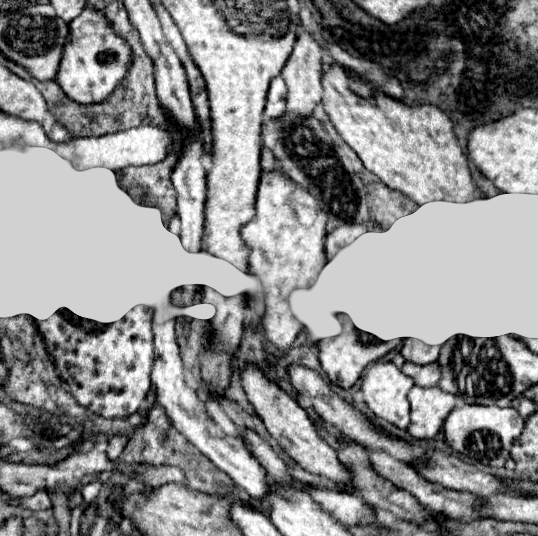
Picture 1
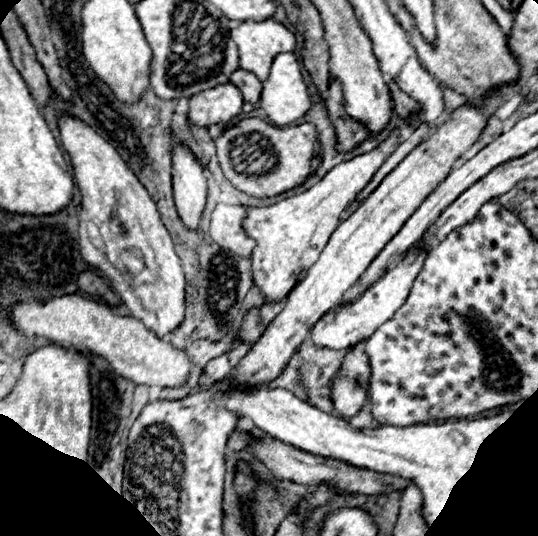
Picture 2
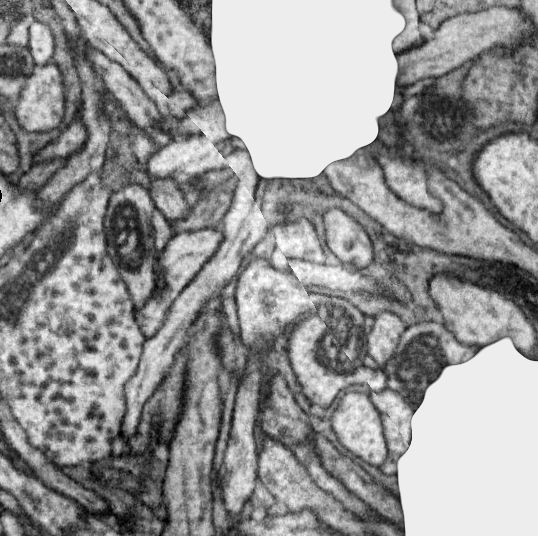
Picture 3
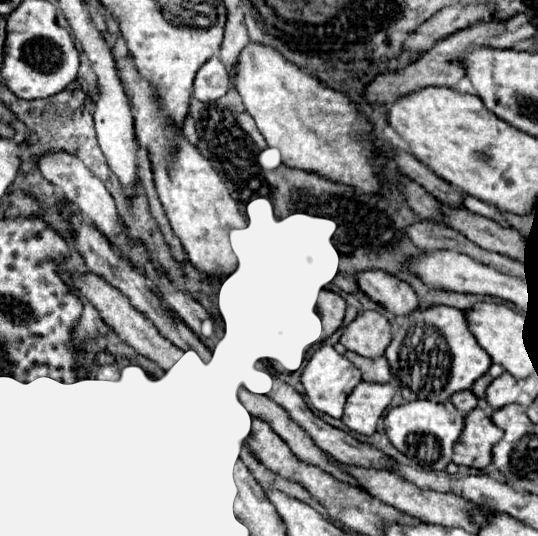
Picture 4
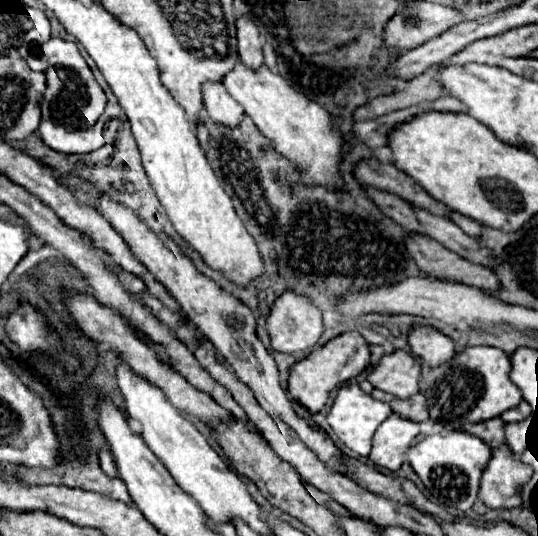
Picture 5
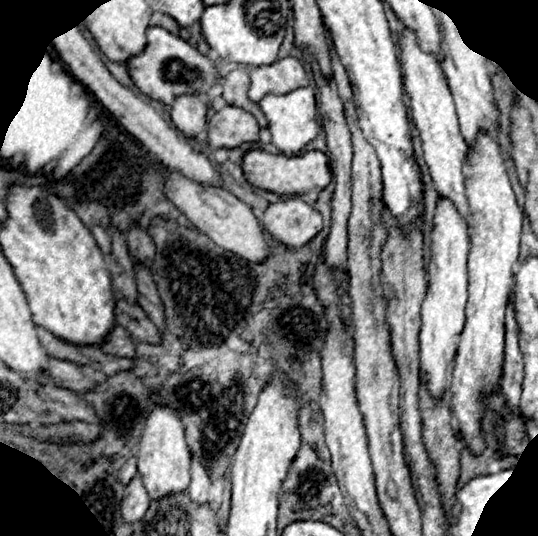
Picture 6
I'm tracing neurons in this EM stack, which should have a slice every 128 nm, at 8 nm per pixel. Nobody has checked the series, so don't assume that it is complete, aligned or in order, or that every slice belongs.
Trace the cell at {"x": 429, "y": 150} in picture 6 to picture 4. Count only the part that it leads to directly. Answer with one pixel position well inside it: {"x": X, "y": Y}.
{"x": 308, "y": 531}

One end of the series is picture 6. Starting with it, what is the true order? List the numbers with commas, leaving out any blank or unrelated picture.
6, 5, 4, 1, 2, 3

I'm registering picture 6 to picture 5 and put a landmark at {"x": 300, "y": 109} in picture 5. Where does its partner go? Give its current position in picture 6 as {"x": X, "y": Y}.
{"x": 145, "y": 397}

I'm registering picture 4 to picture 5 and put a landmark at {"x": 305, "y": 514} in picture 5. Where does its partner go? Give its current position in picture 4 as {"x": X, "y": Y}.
{"x": 269, "y": 455}

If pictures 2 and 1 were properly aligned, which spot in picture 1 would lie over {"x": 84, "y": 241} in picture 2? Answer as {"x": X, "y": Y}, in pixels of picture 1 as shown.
{"x": 456, "y": 139}

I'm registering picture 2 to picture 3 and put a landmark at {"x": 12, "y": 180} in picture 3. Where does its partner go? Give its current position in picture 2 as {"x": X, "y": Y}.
{"x": 430, "y": 480}

